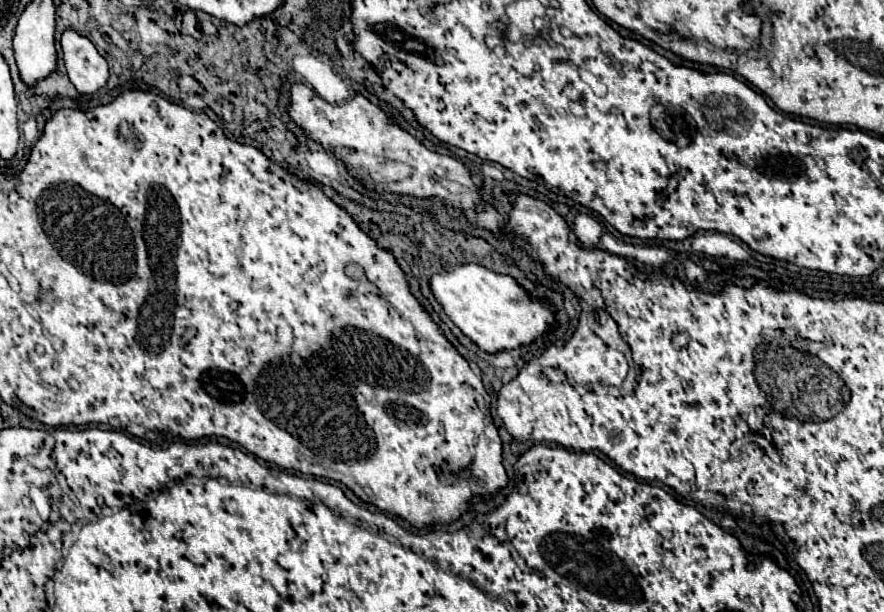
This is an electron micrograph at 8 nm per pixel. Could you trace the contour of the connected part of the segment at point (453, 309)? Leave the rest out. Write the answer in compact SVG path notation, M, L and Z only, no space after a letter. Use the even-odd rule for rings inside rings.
M468 263L450 271L440 271L430 277L430 291L450 317L450 321L482 351L498 353L532 343L548 327L552 327L554 313L546 303L528 299L526 291L508 275L498 275L482 265Z

